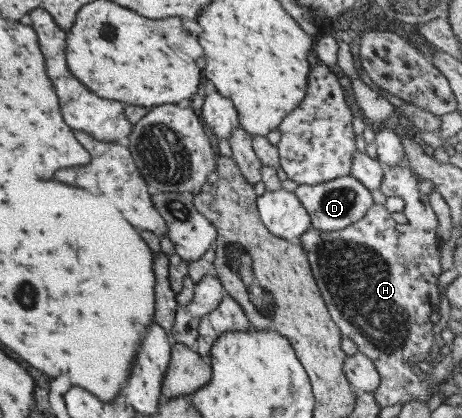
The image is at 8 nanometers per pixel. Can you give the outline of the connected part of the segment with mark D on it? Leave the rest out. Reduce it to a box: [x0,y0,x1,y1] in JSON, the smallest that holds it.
[294,175,375,231]

